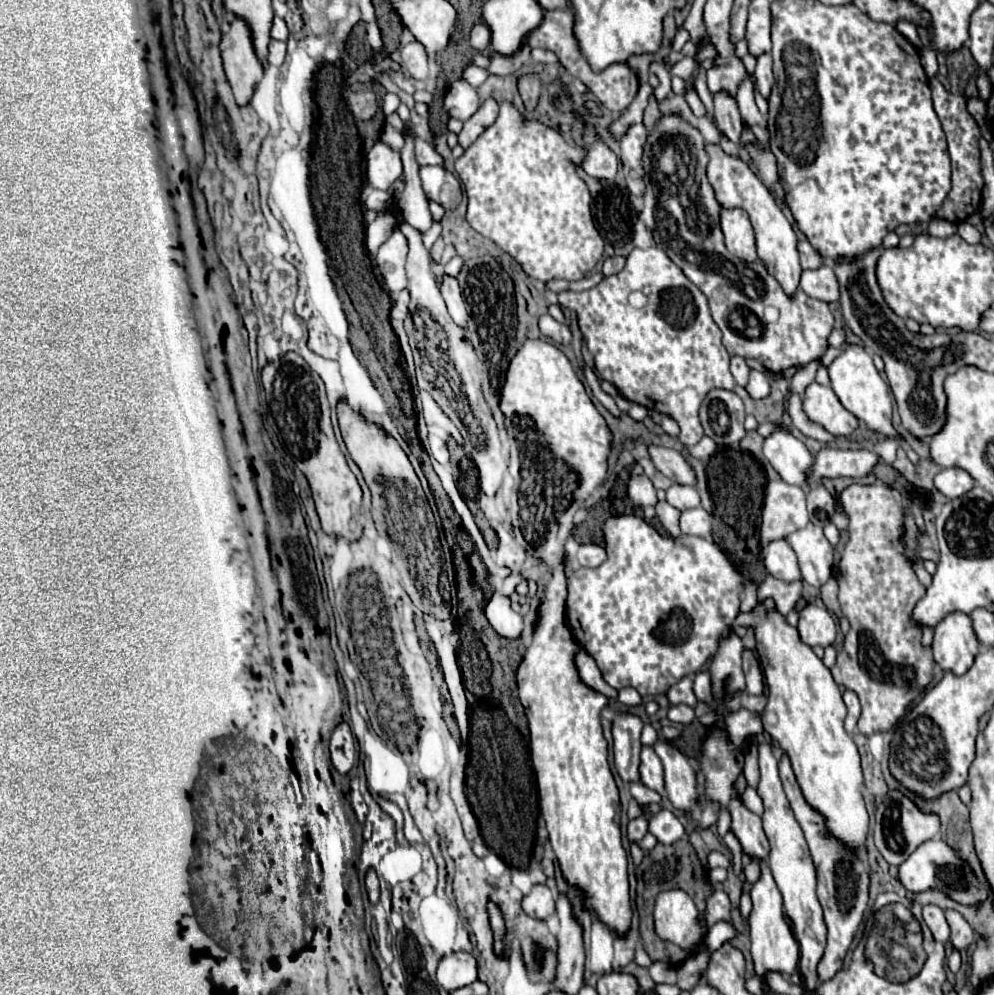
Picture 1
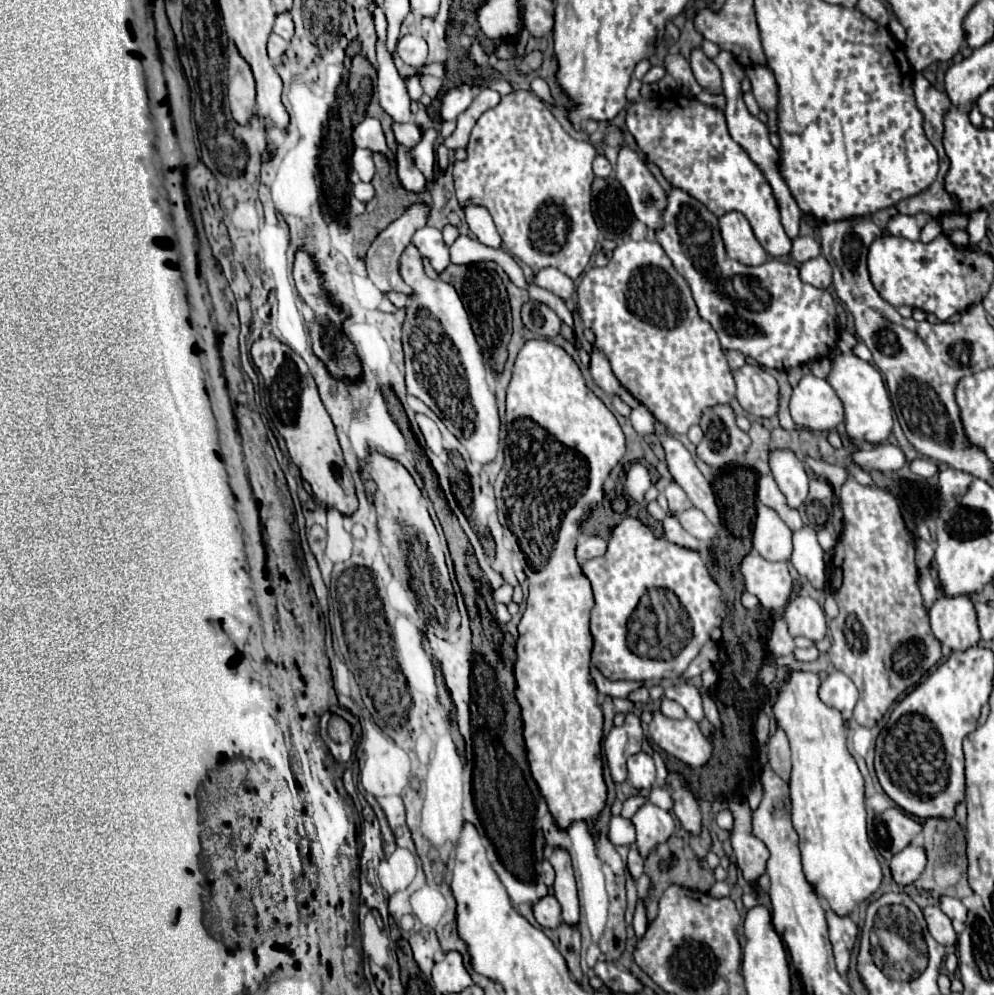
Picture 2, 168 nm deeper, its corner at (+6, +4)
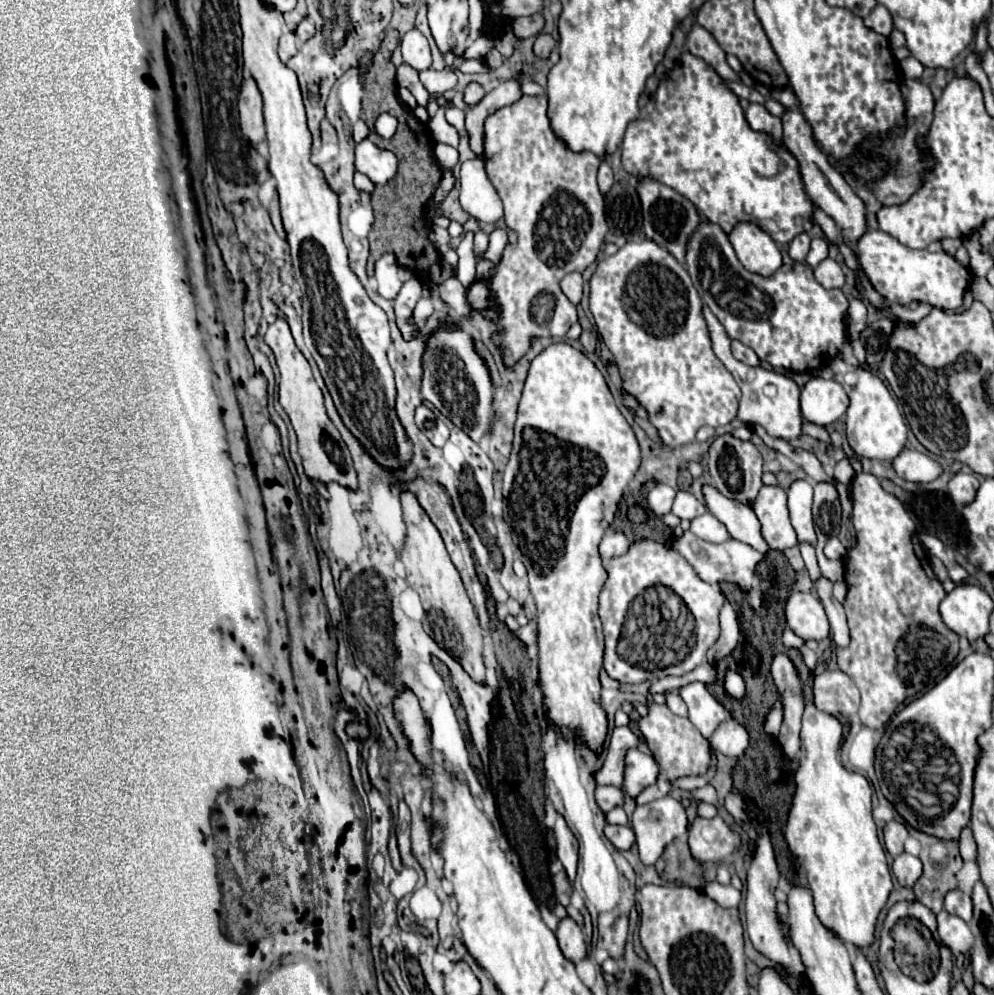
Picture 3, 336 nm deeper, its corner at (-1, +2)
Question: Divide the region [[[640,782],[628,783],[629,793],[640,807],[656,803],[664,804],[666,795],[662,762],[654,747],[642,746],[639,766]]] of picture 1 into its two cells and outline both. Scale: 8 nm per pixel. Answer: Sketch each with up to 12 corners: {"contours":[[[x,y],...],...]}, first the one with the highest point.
{"contours":[[[642,746],[643,785],[665,797],[663,765],[654,747]],[[640,782],[628,783],[640,807],[664,804],[664,796]]]}

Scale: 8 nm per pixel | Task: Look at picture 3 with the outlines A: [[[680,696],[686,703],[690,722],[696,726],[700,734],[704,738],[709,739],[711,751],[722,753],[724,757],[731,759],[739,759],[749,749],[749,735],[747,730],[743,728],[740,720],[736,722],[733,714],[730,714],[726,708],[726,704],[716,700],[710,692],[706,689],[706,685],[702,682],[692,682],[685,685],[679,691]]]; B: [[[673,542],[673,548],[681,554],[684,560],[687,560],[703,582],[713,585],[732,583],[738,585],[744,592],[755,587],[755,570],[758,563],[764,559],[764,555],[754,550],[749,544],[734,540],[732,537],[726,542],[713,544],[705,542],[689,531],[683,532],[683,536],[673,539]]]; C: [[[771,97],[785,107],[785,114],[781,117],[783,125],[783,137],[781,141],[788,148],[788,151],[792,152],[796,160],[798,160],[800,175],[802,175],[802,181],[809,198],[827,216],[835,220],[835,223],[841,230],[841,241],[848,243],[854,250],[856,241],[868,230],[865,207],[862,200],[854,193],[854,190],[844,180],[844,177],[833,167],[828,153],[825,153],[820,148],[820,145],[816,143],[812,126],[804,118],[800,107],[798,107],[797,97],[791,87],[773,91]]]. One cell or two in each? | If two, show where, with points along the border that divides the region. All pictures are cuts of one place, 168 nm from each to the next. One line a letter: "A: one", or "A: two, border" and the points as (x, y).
A: two, border (733, 717), (726, 719), (708, 738)
B: one
C: one

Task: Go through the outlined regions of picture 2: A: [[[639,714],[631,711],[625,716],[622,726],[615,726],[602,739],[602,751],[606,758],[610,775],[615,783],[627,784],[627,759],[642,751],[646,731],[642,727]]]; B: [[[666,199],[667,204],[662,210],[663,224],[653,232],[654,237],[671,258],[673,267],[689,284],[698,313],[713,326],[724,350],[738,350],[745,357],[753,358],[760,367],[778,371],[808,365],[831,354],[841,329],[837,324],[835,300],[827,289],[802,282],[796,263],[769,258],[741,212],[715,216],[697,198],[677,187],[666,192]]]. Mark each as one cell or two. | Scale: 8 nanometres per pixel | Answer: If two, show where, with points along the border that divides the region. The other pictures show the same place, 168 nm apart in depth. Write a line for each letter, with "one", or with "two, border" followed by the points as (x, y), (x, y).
A: one
B: two, border (718, 217), (717, 225), (723, 247), (732, 259), (749, 265), (756, 265), (768, 259)

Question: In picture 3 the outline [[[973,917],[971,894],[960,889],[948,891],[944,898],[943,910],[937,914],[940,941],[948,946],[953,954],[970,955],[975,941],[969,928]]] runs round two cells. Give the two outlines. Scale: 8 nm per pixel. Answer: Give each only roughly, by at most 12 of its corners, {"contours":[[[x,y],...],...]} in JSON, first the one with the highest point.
{"contours":[[[960,889],[948,891],[943,909],[966,923],[973,917],[971,894]],[[945,909],[937,914],[940,941],[953,954],[970,955],[969,923]]]}

